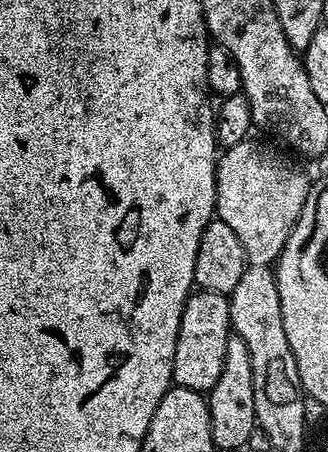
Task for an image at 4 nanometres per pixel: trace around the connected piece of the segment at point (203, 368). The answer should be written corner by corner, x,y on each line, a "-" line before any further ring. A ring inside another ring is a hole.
191,292
177,334
173,384
179,389
209,394
210,388
220,379
220,373
224,371
224,351
228,351
228,339
232,336
227,294

